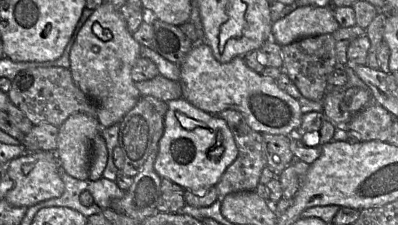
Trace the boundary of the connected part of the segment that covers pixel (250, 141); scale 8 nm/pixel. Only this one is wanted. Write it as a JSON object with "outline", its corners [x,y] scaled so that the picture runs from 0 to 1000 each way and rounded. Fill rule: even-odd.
{"outline":[[[568,484],[548,511],[575,560],[598,662],[595,702],[543,822],[545,889],[560,889],[583,858],[641,849],[671,707],[658,596],[633,569],[601,493]]]}

